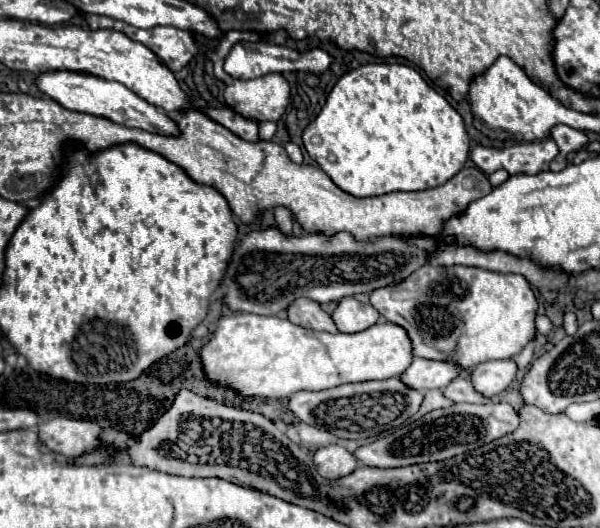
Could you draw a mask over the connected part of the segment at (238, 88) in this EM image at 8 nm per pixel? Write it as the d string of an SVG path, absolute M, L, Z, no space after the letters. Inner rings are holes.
M228 32L228 34L224 36L224 40L222 40L216 48L208 50L208 54L206 54L208 60L214 64L214 76L220 78L220 80L226 84L224 100L226 100L226 104L228 104L236 114L240 114L240 116L244 116L244 118L248 118L248 120L254 120L254 122L274 120L274 122L276 122L276 120L284 114L286 104L288 104L288 96L290 96L290 86L286 84L284 76L282 76L282 74L264 74L264 76L254 78L254 80L238 80L238 78L232 78L230 74L226 74L224 68L222 68L224 58L226 58L226 54L228 54L228 50L230 50L230 48L228 48L228 42L232 44L232 42L240 42L240 40L246 40L246 34L244 34L244 32Z

